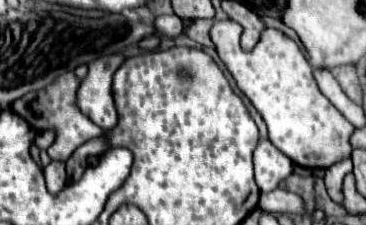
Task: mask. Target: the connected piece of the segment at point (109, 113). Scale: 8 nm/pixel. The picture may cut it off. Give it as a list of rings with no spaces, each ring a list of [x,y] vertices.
[[[114,53],[112,57],[100,57],[88,65],[88,75],[78,89],[78,107],[102,129],[116,125],[116,107],[112,99],[112,75],[124,63],[124,55]]]

